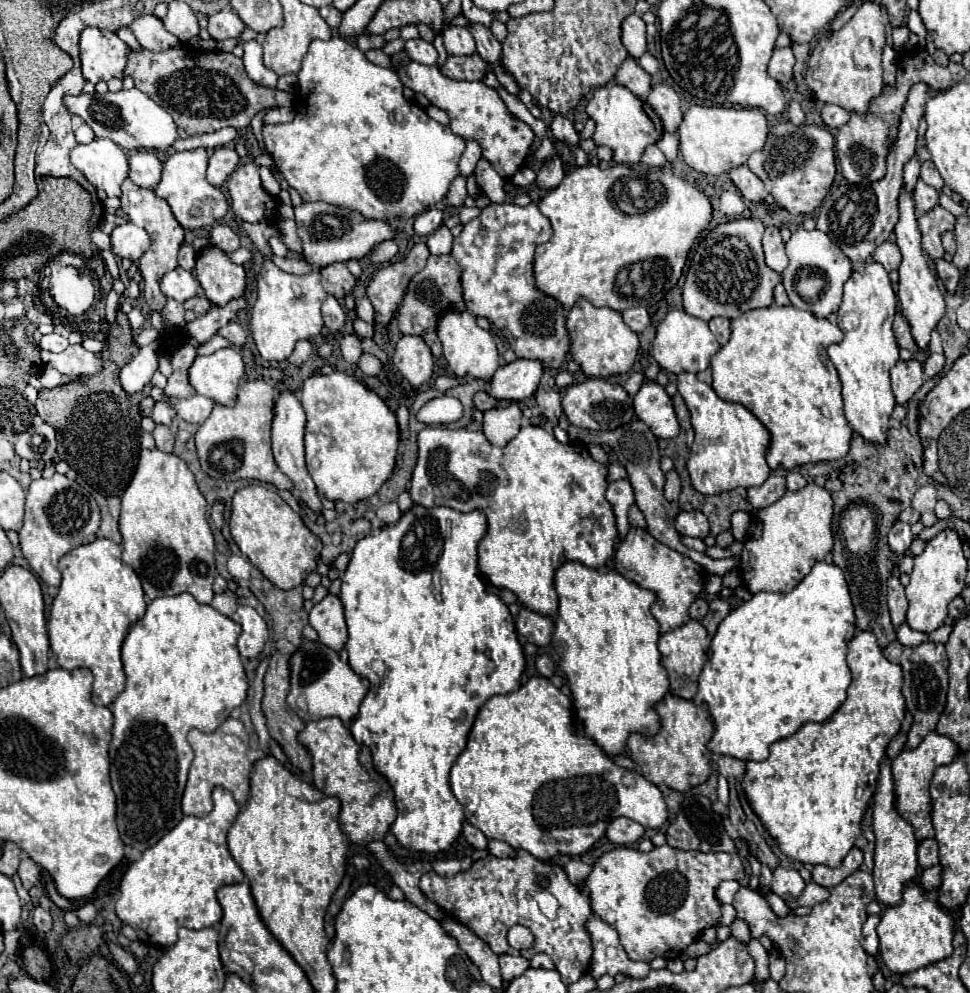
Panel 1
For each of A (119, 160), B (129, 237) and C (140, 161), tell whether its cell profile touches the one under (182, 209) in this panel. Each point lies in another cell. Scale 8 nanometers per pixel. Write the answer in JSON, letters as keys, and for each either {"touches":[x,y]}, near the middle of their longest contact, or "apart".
{"A":"apart","B":"apart","C":{"touches":[160,174]}}

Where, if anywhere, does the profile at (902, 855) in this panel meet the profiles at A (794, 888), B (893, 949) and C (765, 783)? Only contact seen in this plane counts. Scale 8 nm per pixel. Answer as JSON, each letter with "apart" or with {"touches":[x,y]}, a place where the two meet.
{"A":"apart","B":{"touches":[901,896]},"C":{"touches":[877,779]}}

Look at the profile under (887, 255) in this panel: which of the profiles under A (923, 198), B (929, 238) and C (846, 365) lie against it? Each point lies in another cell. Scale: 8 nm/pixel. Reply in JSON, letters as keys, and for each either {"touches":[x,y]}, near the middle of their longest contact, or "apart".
{"A":"apart","B":"apart","C":{"touches":[880,263]}}

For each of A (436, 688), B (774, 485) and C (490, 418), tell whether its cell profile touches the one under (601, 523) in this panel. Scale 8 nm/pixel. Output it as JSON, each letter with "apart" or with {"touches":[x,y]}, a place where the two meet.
{"A":{"touches":[479,539]},"B":"apart","C":{"touches":[499,445]}}

